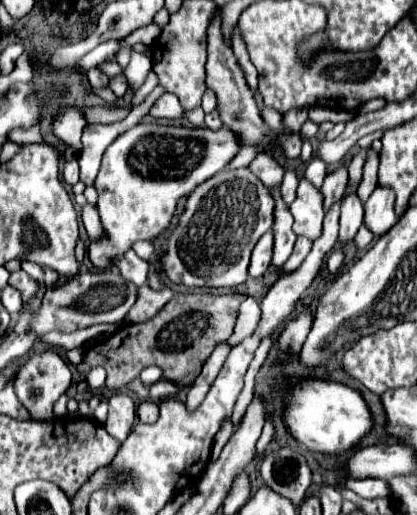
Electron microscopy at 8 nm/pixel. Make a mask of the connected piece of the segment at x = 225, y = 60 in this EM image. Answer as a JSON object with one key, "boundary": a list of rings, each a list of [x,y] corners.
{"boundary":[[[214,20],[208,28],[208,64],[206,64],[206,86],[210,90],[216,92],[218,96],[218,108],[220,108],[220,118],[222,124],[228,126],[230,130],[238,132],[238,136],[242,138],[242,146],[246,144],[264,144],[266,146],[266,136],[268,136],[268,126],[264,124],[256,100],[254,100],[254,92],[246,86],[244,78],[242,78],[242,70],[236,64],[236,58],[232,54],[232,50],[224,44],[222,34],[220,34],[220,20]]]}

